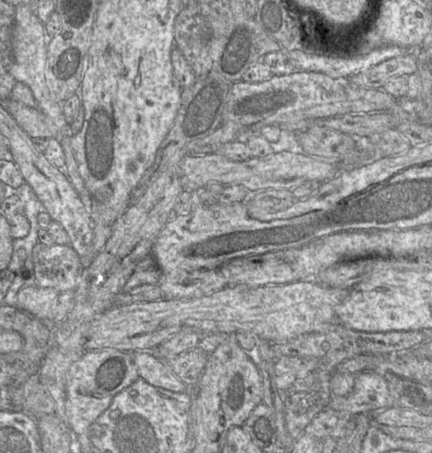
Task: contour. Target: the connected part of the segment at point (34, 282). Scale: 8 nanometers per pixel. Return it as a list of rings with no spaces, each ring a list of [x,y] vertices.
[[[38,242],[32,249],[33,270],[25,286],[53,288],[59,293],[75,290],[81,271],[80,256],[68,245],[45,246]]]

